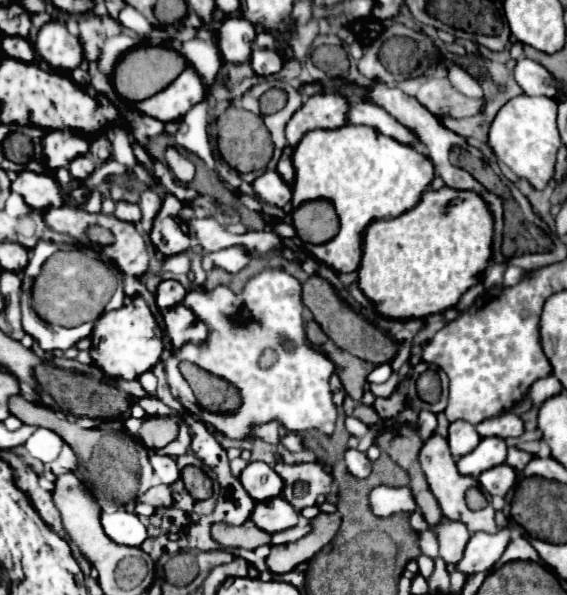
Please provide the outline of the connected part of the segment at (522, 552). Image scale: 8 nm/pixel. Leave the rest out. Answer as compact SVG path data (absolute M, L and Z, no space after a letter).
M514 538L508 548L504 550L500 562L496 566L503 566L507 562L512 562L512 560L531 560L533 562L538 562L540 556L538 552L530 546L530 542L526 538Z

